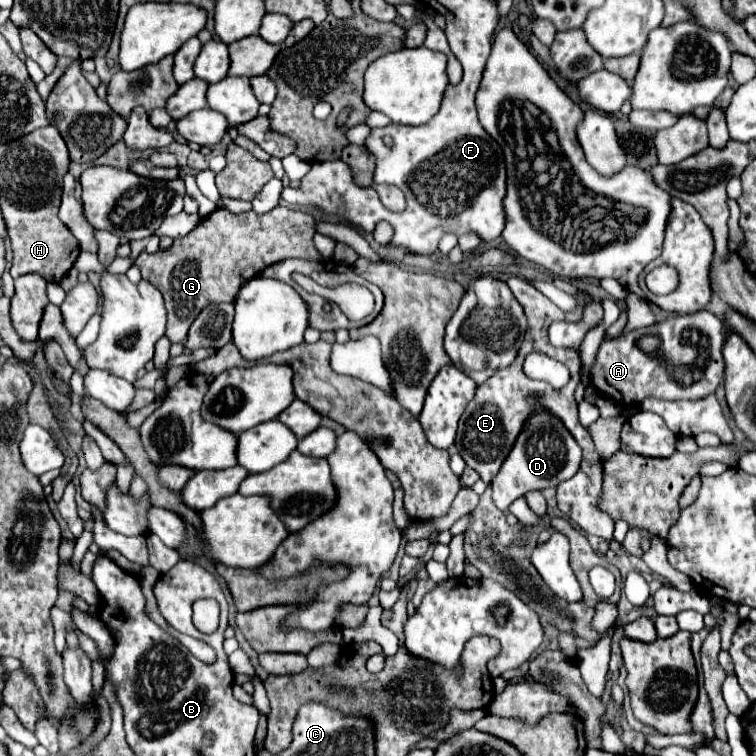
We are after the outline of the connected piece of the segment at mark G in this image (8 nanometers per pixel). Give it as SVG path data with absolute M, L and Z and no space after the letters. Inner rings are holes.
M275 207L267 215L257 215L255 211L245 211L245 213L231 213L227 209L215 209L207 217L201 219L201 223L187 233L185 237L179 237L173 241L173 245L167 251L157 251L157 253L147 253L143 251L137 257L137 265L141 267L143 279L151 281L165 299L165 309L167 309L167 337L171 343L185 343L187 341L187 331L199 311L209 305L209 303L221 303L221 301L233 301L239 287L253 279L253 275L261 273L265 267L271 263L289 259L289 257L299 257L299 259L311 259L319 261L321 253L313 245L313 235L315 235L315 219L305 213L305 211L293 211L287 207Z

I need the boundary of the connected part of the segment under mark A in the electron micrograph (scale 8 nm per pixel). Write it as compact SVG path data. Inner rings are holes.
M703 309L689 315L669 317L647 329L635 329L617 339L605 339L597 353L597 363L591 369L593 387L611 397L621 405L639 405L647 397L657 397L665 401L675 399L703 399L703 395L715 393L719 383L723 381L723 323L711 311ZM643 337L655 337L657 349L655 353L645 353L639 345ZM695 363L695 383L681 385L675 379L675 371L679 367L691 367Z

